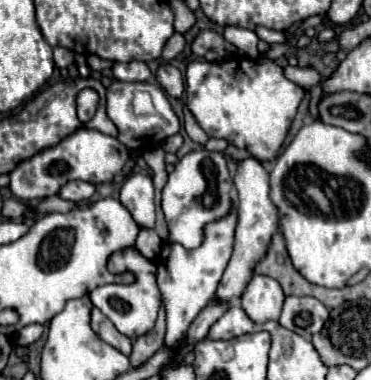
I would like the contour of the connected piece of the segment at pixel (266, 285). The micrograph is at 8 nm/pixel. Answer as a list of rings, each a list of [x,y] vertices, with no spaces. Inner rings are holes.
[[[254,275],[240,297],[242,309],[254,323],[264,323],[280,317],[284,293],[278,281],[264,275]]]

